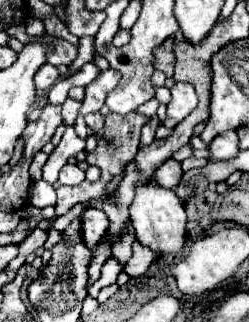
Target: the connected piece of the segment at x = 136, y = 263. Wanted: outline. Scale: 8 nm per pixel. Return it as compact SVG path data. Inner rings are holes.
M133 242L133 256L129 258L129 262L125 266L125 272L129 276L137 278L137 276L147 272L147 268L151 266L153 260L155 260L155 252L151 252L151 248L145 248L143 244Z

